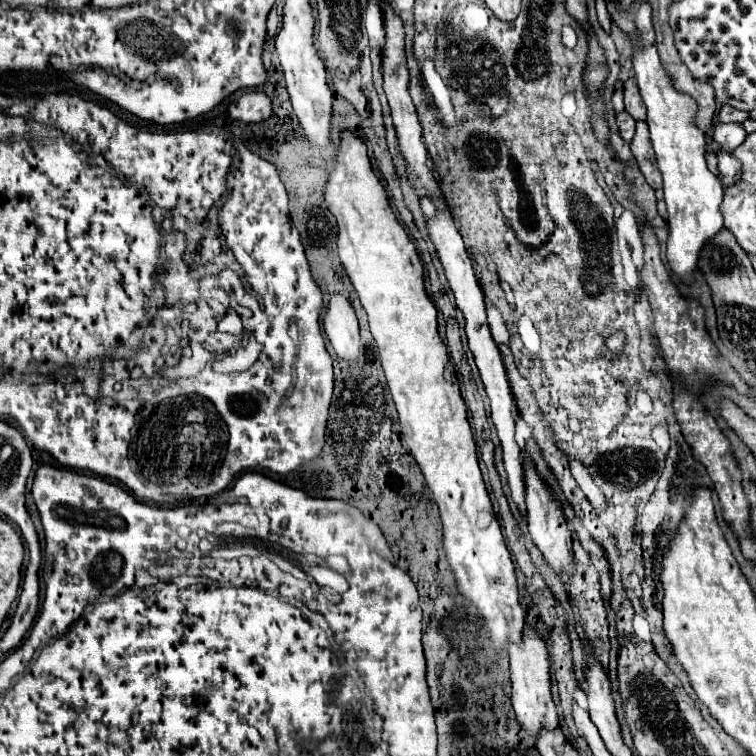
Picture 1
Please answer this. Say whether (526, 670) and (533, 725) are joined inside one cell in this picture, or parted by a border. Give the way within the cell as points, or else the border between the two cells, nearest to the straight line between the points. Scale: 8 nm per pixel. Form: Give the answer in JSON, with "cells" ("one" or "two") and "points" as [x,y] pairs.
{"cells":"one","points":[[536,718]]}

